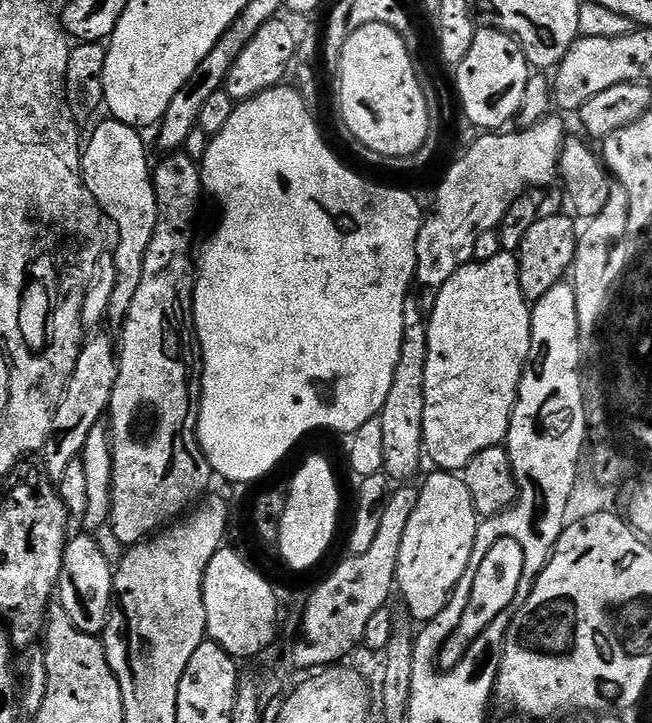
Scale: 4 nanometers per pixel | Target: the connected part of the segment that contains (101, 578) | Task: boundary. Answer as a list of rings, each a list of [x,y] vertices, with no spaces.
[[[73,535],[71,539],[67,541],[64,545],[64,557],[62,558],[62,566],[60,567],[60,579],[58,581],[58,600],[60,596],[60,608],[64,611],[64,616],[69,620],[70,623],[73,624],[74,627],[77,628],[80,632],[97,632],[97,634],[103,633],[105,631],[106,625],[104,625],[104,619],[108,616],[108,604],[110,608],[110,601],[114,596],[114,589],[112,587],[112,577],[114,575],[113,565],[110,563],[108,565],[108,560],[106,557],[100,553],[100,548],[95,544],[94,541],[91,540],[88,536],[76,536]]]

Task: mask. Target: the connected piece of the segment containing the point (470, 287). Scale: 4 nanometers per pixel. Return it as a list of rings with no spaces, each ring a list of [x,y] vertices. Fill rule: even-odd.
[[[501,251],[499,256],[481,264],[465,264],[443,284],[435,296],[432,313],[428,316],[428,332],[426,328],[422,336],[422,452],[427,459],[429,456],[436,463],[437,469],[456,474],[478,454],[492,452],[495,444],[503,445],[508,435],[508,419],[512,416],[512,401],[516,399],[522,357],[526,352],[526,324],[520,321],[522,297],[516,283],[515,255]]]

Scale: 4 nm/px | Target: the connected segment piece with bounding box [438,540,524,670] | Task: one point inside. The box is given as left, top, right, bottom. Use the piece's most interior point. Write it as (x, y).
(498, 574)

